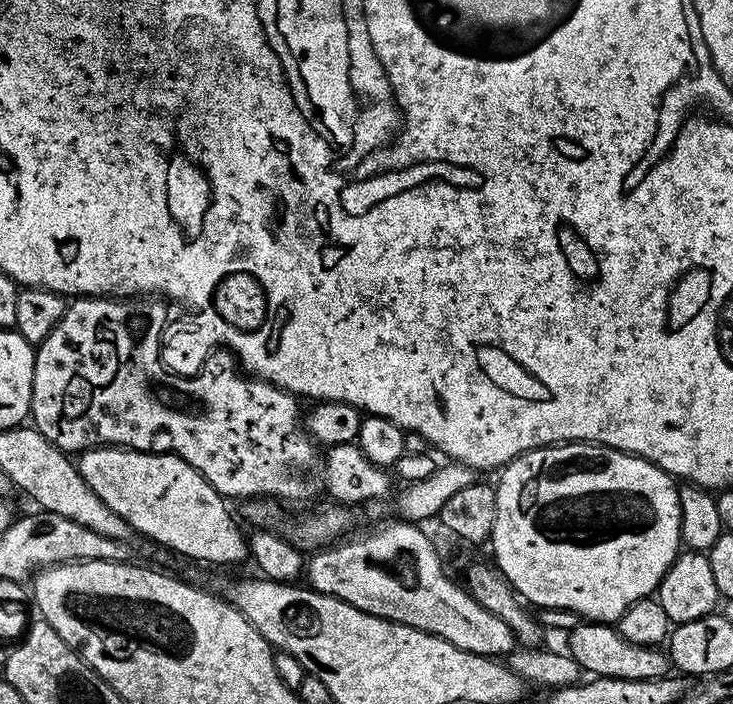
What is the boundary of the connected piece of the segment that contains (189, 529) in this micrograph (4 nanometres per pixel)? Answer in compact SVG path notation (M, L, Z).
M89 448L79 453L78 467L86 486L141 537L210 564L238 564L249 557L247 537L228 512L225 497L171 452Z

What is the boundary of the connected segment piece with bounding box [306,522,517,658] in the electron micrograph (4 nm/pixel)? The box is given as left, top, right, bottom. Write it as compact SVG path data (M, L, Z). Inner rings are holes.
M395 523L378 529L373 536L313 551L306 564L306 580L312 591L338 598L366 614L434 634L450 642L450 646L458 646L458 650L507 658L517 647L510 626L498 614L490 614L468 593L467 587L459 588L444 573L435 546L419 523Z

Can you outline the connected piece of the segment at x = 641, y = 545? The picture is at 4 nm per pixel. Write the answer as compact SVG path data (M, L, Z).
M587 442L557 444L550 448L536 448L532 452L523 452L521 456L507 465L499 476L500 481L495 481L494 484L498 502L498 518L494 518L494 530L490 541L490 548L496 551L494 564L500 569L500 575L512 585L513 589L529 605L534 604L532 606L537 609L561 608L576 612L579 617L588 622L619 621L621 614L630 606L634 606L634 602L649 599L659 589L666 570L670 570L670 566L682 551L680 488L677 481L662 471L658 465L642 459L641 456L634 456L630 452L620 452L616 448L605 448L603 444Z

